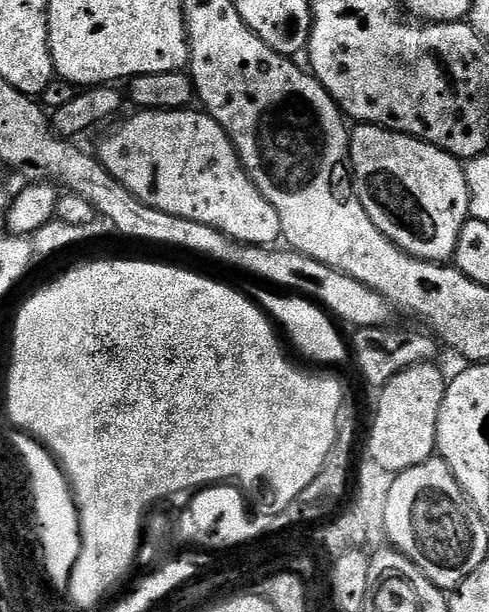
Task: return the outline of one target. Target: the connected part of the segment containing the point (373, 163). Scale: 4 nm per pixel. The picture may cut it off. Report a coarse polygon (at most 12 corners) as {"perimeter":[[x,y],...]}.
{"perimeter":[[358,125],[354,192],[401,251],[453,260],[466,169],[436,145]]}

